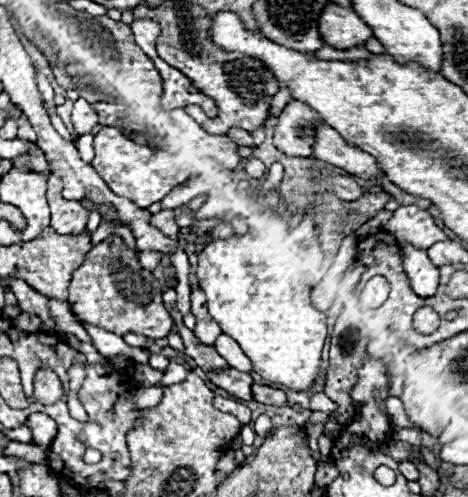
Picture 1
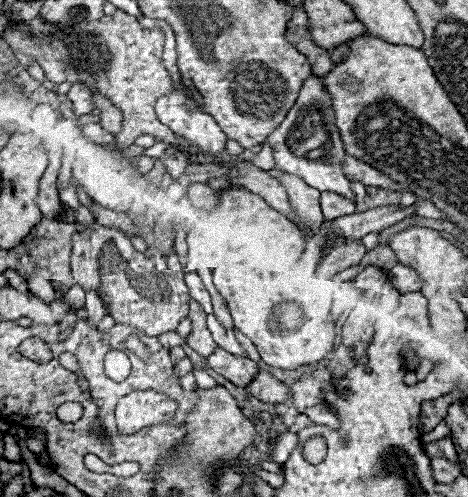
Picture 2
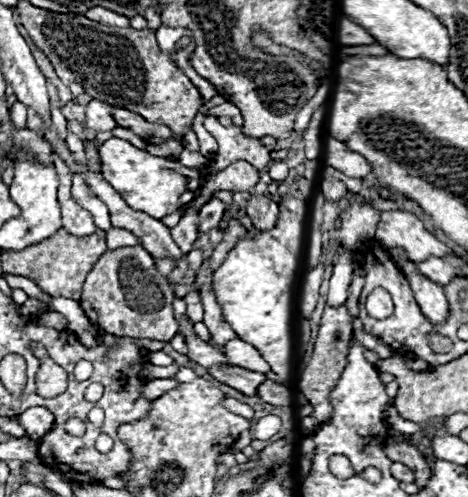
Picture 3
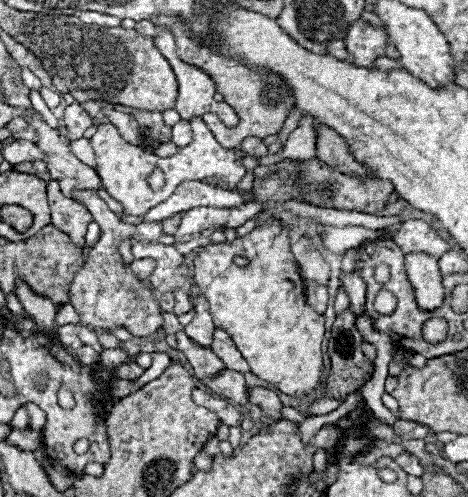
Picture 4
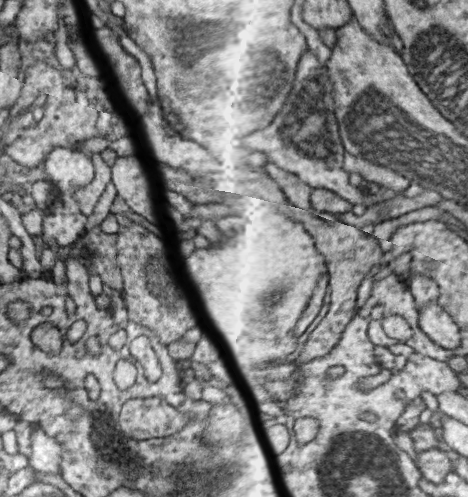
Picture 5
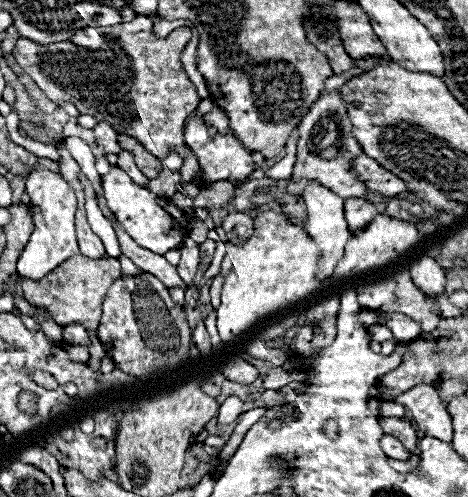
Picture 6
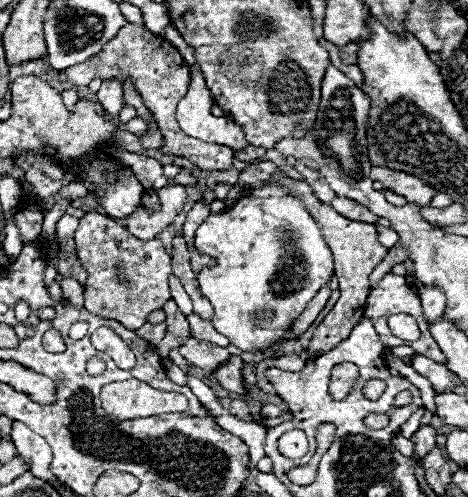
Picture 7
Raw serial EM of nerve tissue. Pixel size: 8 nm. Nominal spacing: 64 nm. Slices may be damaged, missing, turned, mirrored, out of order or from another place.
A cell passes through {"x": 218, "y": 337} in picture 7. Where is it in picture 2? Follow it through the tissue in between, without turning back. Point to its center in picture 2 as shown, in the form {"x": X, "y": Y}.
{"x": 225, "y": 339}

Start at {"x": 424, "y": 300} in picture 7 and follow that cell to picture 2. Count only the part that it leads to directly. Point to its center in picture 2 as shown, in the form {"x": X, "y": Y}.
{"x": 407, "y": 281}

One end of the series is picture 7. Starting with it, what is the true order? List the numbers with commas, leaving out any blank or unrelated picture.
7, 5, 2, 6, 3, 1, 4

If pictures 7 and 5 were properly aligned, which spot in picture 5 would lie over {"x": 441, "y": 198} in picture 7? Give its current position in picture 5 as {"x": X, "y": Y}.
{"x": 421, "y": 185}

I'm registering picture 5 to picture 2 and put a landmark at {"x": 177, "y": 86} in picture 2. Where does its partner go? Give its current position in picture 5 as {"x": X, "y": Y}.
{"x": 155, "y": 112}

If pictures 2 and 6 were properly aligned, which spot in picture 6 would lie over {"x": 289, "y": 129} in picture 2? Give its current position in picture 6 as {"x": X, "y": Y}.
{"x": 311, "y": 130}

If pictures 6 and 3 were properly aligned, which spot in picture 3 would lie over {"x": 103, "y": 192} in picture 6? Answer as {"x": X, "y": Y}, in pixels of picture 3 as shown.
{"x": 97, "y": 166}

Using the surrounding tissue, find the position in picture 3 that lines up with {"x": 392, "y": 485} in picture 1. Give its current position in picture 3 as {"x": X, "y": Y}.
{"x": 381, "y": 484}

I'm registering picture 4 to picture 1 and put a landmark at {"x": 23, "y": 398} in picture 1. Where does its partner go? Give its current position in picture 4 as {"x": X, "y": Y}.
{"x": 17, "y": 389}

